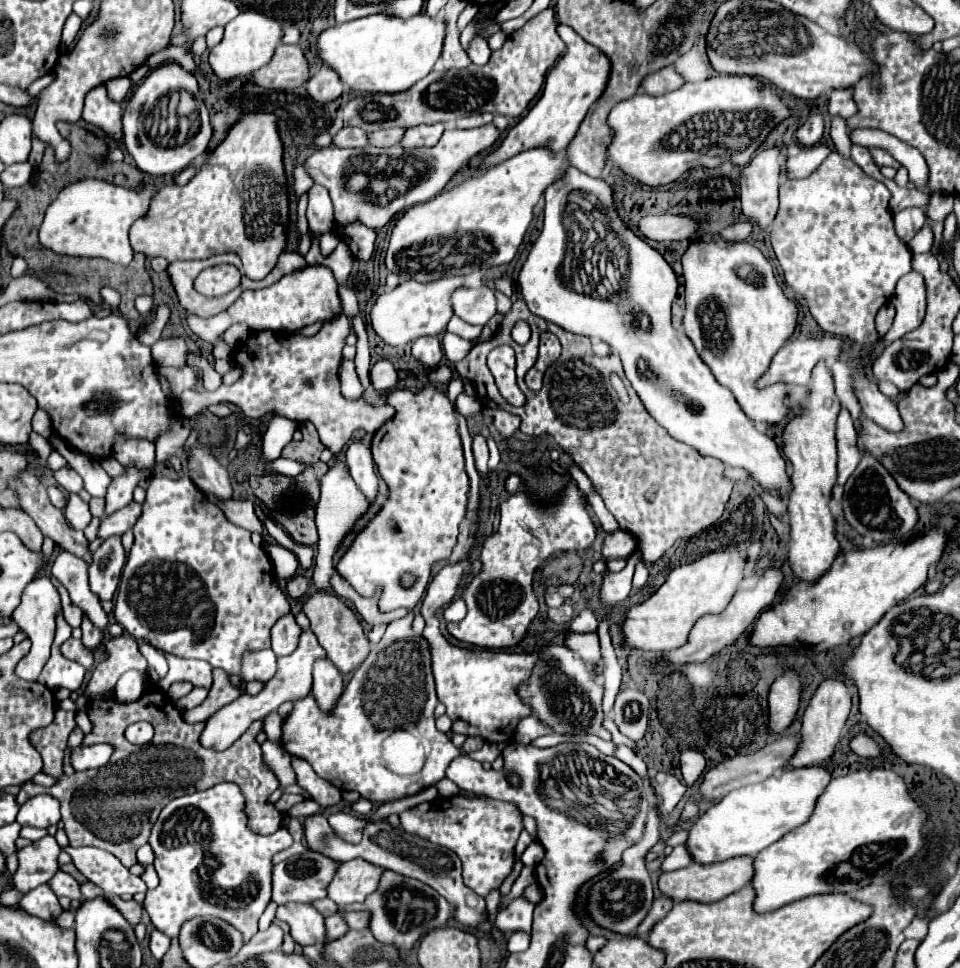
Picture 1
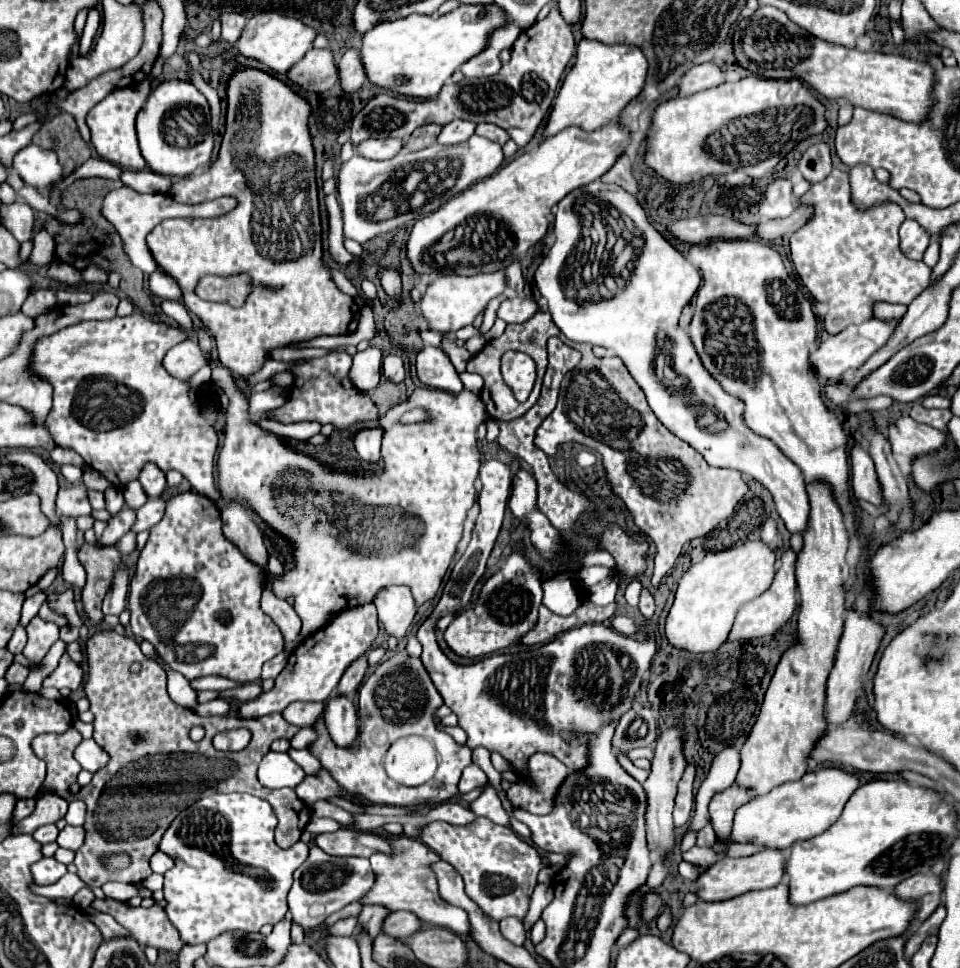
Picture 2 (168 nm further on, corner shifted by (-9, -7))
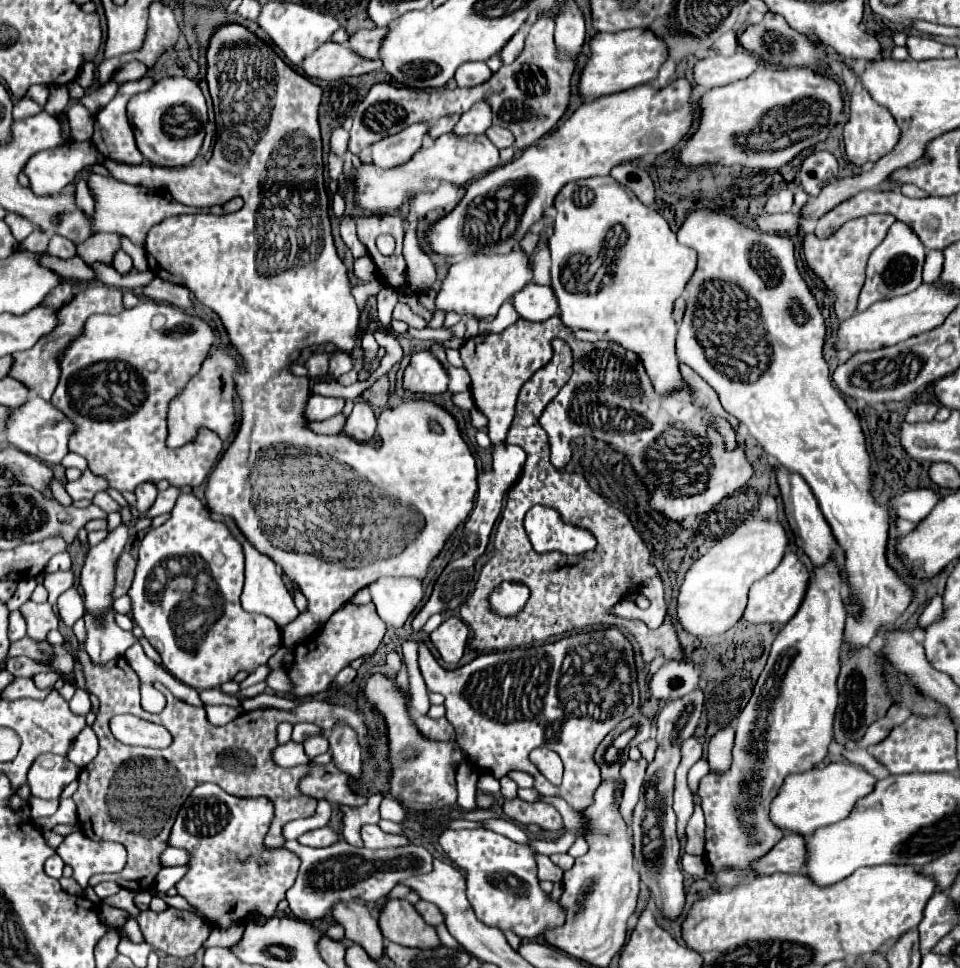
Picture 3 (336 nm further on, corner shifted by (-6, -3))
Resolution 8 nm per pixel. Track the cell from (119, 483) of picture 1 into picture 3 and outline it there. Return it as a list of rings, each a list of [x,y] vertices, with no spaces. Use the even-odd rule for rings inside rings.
[[[119,524],[107,534],[103,542],[89,548],[85,566],[81,570],[81,586],[85,590],[85,606],[91,614],[103,614],[113,604],[113,568],[129,538],[127,524]]]

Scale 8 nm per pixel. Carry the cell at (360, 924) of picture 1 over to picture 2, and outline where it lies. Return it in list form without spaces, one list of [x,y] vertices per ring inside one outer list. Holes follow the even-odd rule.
[[[398,910],[392,912],[386,920],[384,920],[384,932],[394,936],[394,938],[404,938],[410,936],[412,932],[416,932],[422,926],[422,920],[418,916],[414,916],[412,912],[406,910]]]

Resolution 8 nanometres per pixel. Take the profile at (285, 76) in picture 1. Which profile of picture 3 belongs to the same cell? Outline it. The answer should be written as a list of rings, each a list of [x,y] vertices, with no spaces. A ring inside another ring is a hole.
[[[325,42],[313,54],[309,54],[303,64],[303,72],[311,80],[335,82],[349,76],[363,76],[367,72],[379,70],[379,60],[359,60],[347,46]]]

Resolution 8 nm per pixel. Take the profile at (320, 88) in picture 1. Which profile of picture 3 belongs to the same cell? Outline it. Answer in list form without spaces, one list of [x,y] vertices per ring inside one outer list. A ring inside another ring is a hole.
[[[373,28],[373,30],[359,30],[355,32],[347,46],[361,58],[365,60],[375,60],[379,56],[379,44],[381,44],[381,38],[385,36],[385,30],[387,28]]]

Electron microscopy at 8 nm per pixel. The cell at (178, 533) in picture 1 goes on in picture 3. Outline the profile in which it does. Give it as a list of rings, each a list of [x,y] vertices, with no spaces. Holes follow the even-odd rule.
[[[181,494],[181,496],[177,498],[177,504],[175,504],[175,508],[173,508],[169,520],[167,520],[165,524],[161,524],[159,528],[151,528],[151,530],[145,534],[145,538],[141,540],[141,546],[139,546],[139,558],[137,558],[135,578],[133,578],[133,584],[131,584],[129,592],[127,592],[129,598],[131,598],[131,618],[133,618],[133,622],[143,630],[143,636],[149,640],[149,644],[161,654],[163,666],[165,666],[177,680],[181,680],[183,684],[187,684],[187,686],[191,686],[191,688],[195,688],[195,690],[217,688],[217,686],[221,686],[223,682],[233,680],[235,674],[241,672],[241,670],[253,672],[257,666],[267,664],[267,660],[281,648],[281,630],[279,630],[279,626],[277,626],[271,618],[267,618],[267,616],[249,614],[249,612],[245,612],[245,610],[241,608],[239,596],[241,596],[241,592],[243,592],[243,580],[245,580],[245,576],[243,576],[243,552],[241,552],[241,550],[243,550],[241,544],[231,536],[231,532],[227,530],[227,526],[225,526],[223,522],[211,520],[209,508],[207,508],[197,496],[193,496],[193,494]],[[217,554],[223,556],[221,562],[217,562]],[[189,556],[191,556],[191,572],[189,572]],[[193,556],[195,556],[197,560],[201,560],[201,562],[195,562]],[[169,558],[171,558],[171,566],[169,566]],[[195,564],[197,564],[197,566],[195,566]],[[157,586],[159,586],[159,588],[157,588]],[[151,588],[157,590],[157,596],[159,596],[157,600],[149,600],[147,594],[151,592]]]

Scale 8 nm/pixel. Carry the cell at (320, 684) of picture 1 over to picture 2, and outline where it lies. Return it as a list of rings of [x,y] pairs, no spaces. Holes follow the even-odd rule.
[[[332,696],[326,702],[324,724],[336,746],[350,748],[358,738],[358,716],[354,704],[346,696]]]

